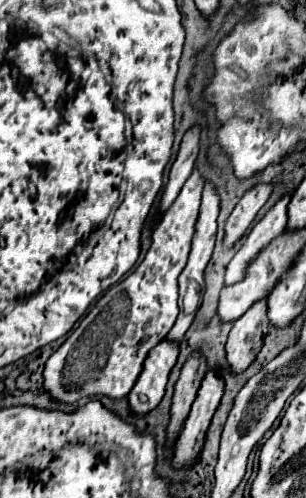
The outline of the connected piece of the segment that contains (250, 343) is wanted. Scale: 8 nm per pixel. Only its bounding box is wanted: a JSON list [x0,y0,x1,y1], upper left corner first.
[226,298,270,372]

